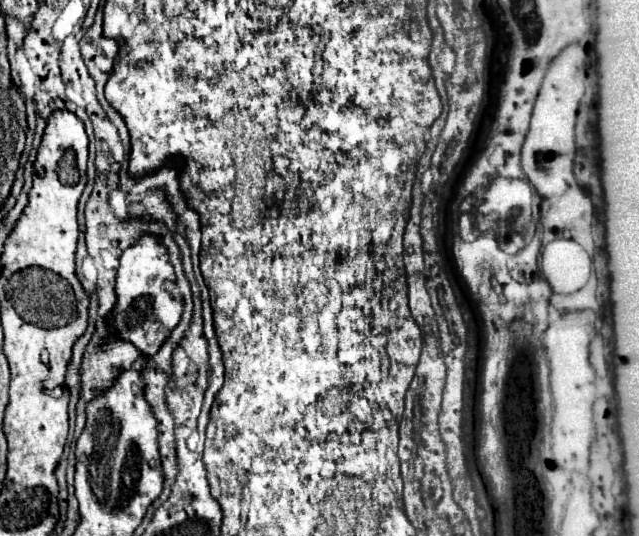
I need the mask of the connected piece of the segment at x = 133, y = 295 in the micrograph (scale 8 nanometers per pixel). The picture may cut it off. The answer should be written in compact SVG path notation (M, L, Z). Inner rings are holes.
M141 235L139 243L123 251L119 259L117 281L115 281L117 303L111 315L107 317L107 325L115 329L115 337L133 343L143 353L157 353L157 349L163 345L167 337L167 335L149 335L149 329L153 325L161 325L163 331L171 331L181 319L183 303L175 301L163 289L165 281L175 281L175 273L173 273L173 265L167 259L167 251L163 243L157 237Z

